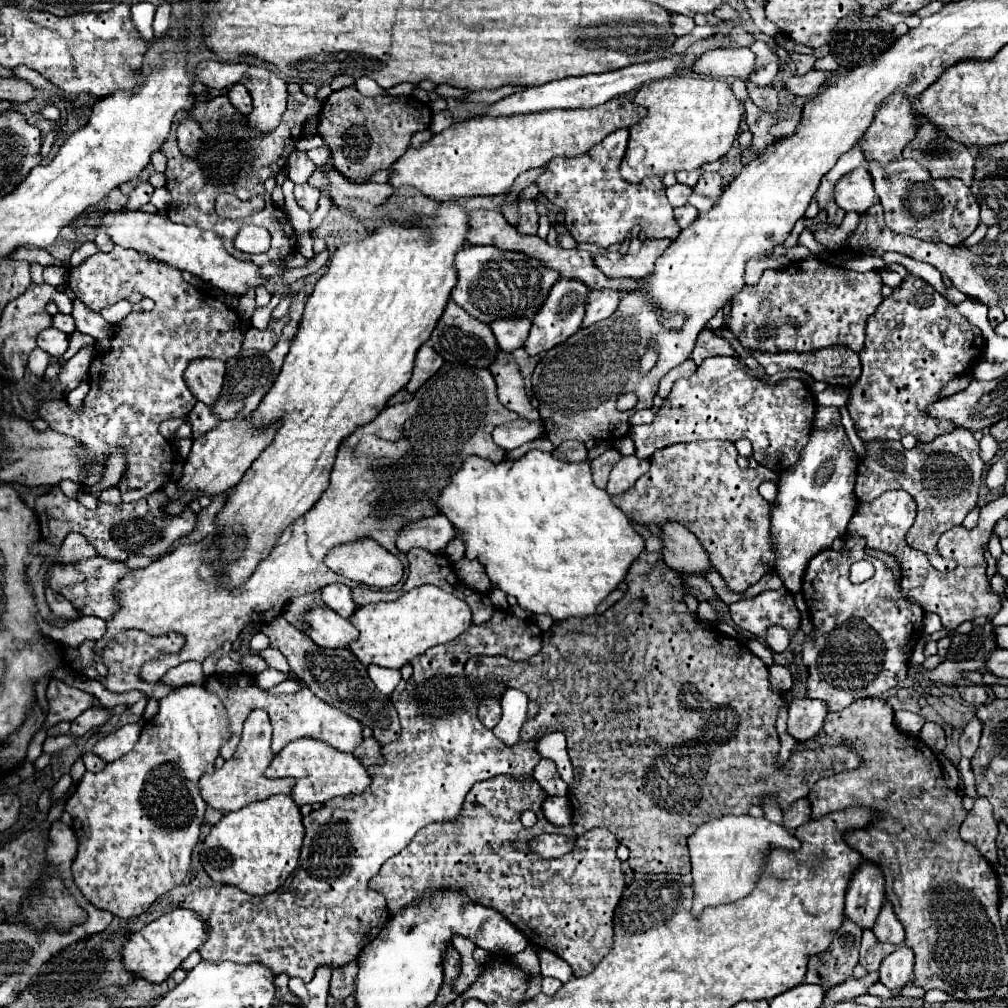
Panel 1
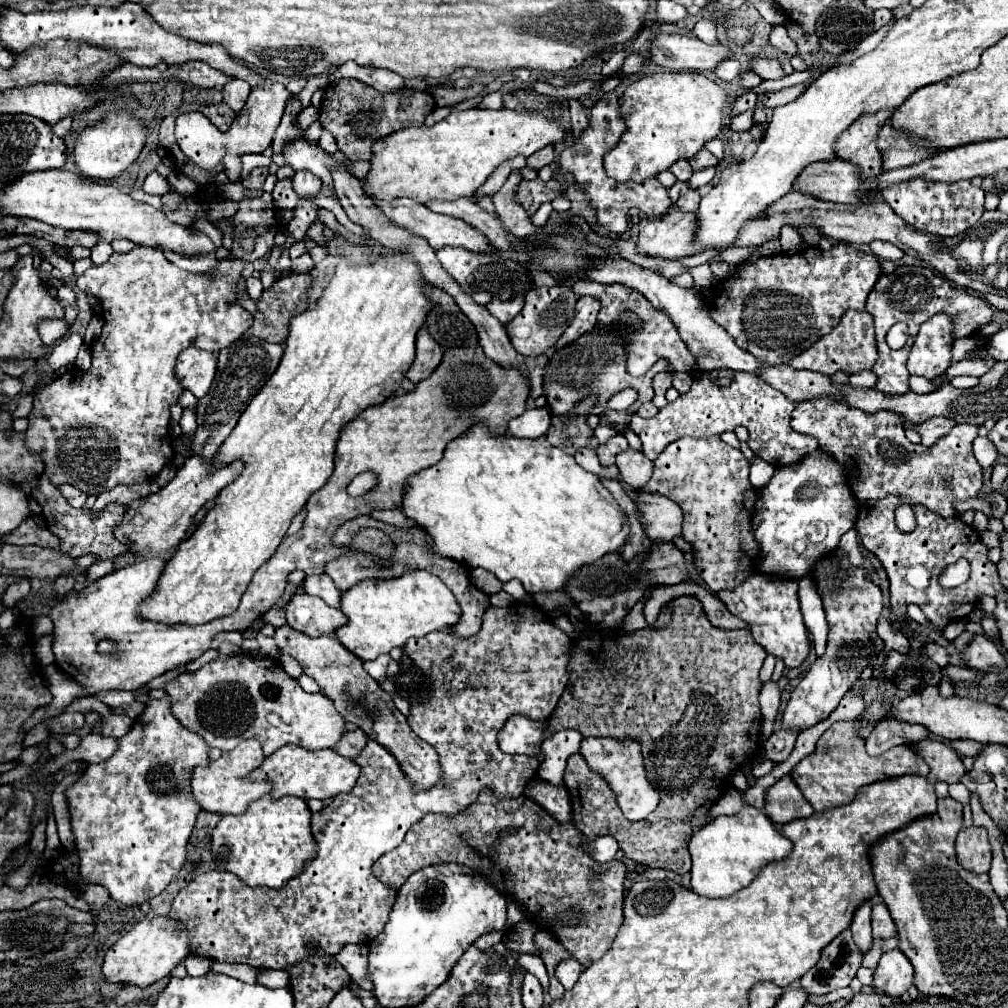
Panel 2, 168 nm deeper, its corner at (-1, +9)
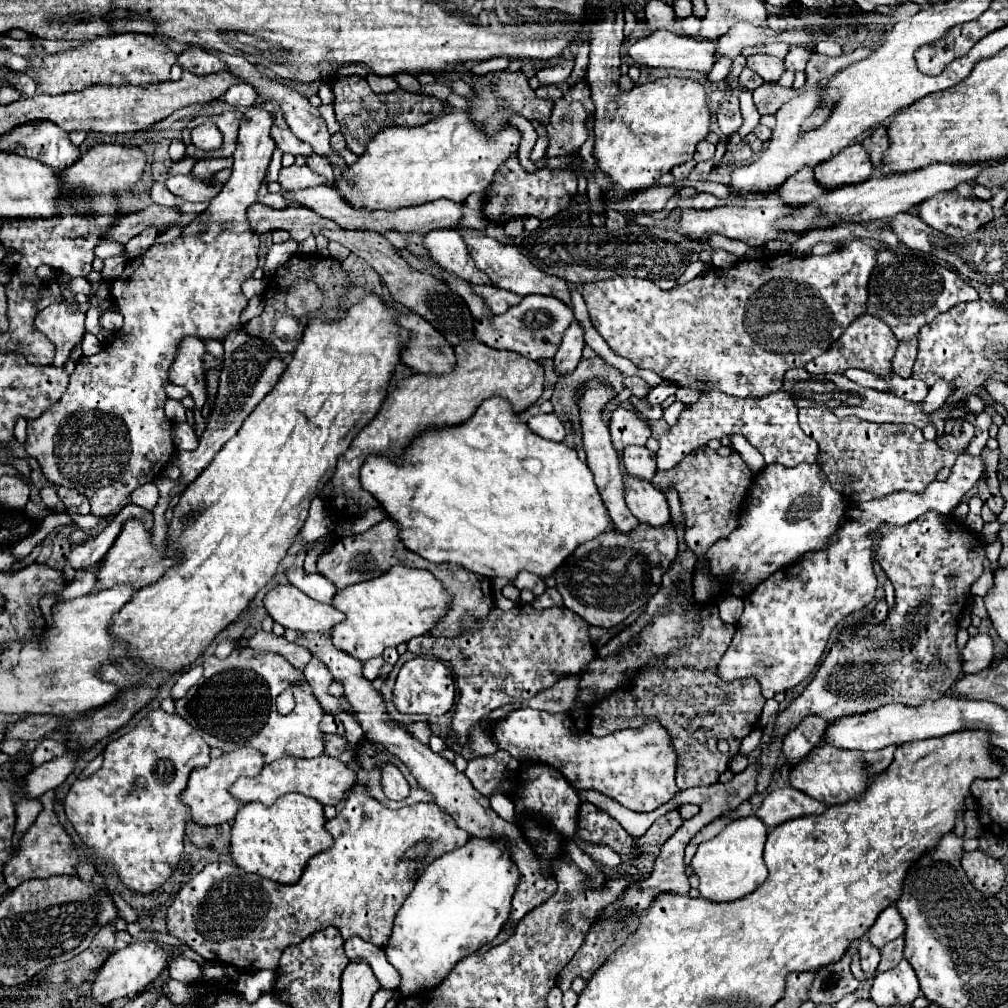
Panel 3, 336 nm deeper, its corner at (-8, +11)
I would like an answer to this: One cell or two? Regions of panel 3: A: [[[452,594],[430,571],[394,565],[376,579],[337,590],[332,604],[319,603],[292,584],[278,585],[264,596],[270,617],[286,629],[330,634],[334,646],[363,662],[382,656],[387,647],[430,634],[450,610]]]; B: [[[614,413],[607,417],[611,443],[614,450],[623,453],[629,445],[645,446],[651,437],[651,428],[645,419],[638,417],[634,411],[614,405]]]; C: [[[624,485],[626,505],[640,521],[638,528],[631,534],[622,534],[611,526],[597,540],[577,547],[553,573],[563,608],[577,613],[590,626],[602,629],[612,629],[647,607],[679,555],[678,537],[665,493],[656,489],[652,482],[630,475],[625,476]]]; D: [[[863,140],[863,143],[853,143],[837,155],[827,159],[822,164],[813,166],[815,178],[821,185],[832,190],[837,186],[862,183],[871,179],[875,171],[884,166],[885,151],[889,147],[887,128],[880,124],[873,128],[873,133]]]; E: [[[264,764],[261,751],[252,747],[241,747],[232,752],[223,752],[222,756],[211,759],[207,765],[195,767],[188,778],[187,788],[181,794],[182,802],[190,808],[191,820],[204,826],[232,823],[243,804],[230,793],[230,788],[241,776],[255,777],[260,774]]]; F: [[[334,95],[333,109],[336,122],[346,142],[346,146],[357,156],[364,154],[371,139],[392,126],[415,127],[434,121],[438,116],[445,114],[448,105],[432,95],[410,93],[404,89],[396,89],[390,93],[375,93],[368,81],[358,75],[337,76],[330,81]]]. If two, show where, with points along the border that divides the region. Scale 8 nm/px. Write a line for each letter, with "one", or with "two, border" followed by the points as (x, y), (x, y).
A: two, border (330, 604), (333, 604), (345, 618), (338, 622), (329, 633)
B: one
C: two, border (670, 522), (659, 526), (640, 523)
D: two, border (863, 143), (862, 145), (869, 154), (871, 164), (876, 169)
E: one
F: one

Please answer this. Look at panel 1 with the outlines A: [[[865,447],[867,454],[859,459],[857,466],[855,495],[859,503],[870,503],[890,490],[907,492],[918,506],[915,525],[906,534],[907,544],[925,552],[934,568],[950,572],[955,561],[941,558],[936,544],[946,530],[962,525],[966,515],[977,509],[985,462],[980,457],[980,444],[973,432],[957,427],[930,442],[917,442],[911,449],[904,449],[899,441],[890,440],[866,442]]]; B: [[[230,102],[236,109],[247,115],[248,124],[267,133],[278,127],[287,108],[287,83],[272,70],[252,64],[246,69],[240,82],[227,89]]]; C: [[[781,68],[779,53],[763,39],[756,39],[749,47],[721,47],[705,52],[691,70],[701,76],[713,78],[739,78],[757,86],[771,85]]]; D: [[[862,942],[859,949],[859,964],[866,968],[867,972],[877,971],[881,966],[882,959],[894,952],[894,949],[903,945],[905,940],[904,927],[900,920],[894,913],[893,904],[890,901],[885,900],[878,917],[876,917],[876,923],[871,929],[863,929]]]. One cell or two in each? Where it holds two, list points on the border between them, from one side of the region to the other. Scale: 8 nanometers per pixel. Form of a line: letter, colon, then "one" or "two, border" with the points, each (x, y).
A: one
B: two, border (240, 81), (251, 98), (252, 108), (249, 115)
C: two, border (749, 47), (756, 58), (755, 72), (748, 78), (749, 80)
D: two, border (871, 928), (881, 941), (887, 941), (896, 946)

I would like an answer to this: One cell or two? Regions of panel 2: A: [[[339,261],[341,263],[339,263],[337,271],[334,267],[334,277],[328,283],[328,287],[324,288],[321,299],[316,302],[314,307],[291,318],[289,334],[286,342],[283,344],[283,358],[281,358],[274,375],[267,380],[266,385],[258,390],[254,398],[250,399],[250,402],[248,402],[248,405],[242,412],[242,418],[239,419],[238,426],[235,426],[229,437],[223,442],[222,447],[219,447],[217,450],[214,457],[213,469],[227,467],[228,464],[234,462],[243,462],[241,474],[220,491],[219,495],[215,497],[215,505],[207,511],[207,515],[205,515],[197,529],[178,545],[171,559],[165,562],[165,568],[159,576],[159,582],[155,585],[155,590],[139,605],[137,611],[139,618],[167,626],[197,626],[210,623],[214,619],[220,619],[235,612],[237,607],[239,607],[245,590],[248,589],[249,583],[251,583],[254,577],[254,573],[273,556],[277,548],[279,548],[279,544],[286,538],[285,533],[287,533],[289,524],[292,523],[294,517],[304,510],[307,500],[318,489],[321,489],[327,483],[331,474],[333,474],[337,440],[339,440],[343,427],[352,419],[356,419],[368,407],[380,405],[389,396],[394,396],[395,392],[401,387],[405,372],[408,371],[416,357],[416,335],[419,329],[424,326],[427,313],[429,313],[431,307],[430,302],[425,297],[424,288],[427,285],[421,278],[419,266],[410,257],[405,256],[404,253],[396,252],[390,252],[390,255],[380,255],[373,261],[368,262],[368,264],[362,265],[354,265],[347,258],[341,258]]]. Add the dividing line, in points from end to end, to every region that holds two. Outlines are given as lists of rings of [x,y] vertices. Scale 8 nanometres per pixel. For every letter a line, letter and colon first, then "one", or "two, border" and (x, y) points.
A: one

